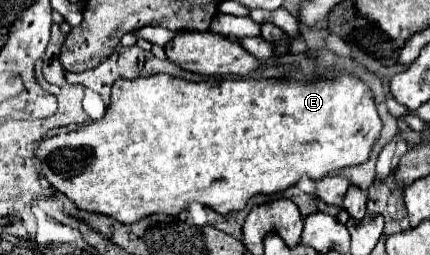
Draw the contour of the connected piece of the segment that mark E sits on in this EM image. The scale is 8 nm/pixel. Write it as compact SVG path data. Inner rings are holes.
M342 72L330 80L314 80L314 82L292 82L292 80L204 80L204 82L190 82L182 78L170 78L168 74L156 74L150 78L136 78L136 80L118 80L112 86L112 100L104 114L104 118L96 122L84 122L84 124L68 124L50 130L40 142L38 150L34 152L38 158L40 176L54 186L58 192L66 194L76 208L112 216L122 224L134 224L142 218L148 218L152 214L168 214L176 216L180 214L190 202L200 202L218 214L230 214L232 210L244 210L246 202L256 194L276 194L284 192L286 188L294 186L300 178L324 178L340 168L356 166L366 162L370 154L370 146L376 142L378 132L382 128L382 120L376 112L374 98L368 90L368 86Z

